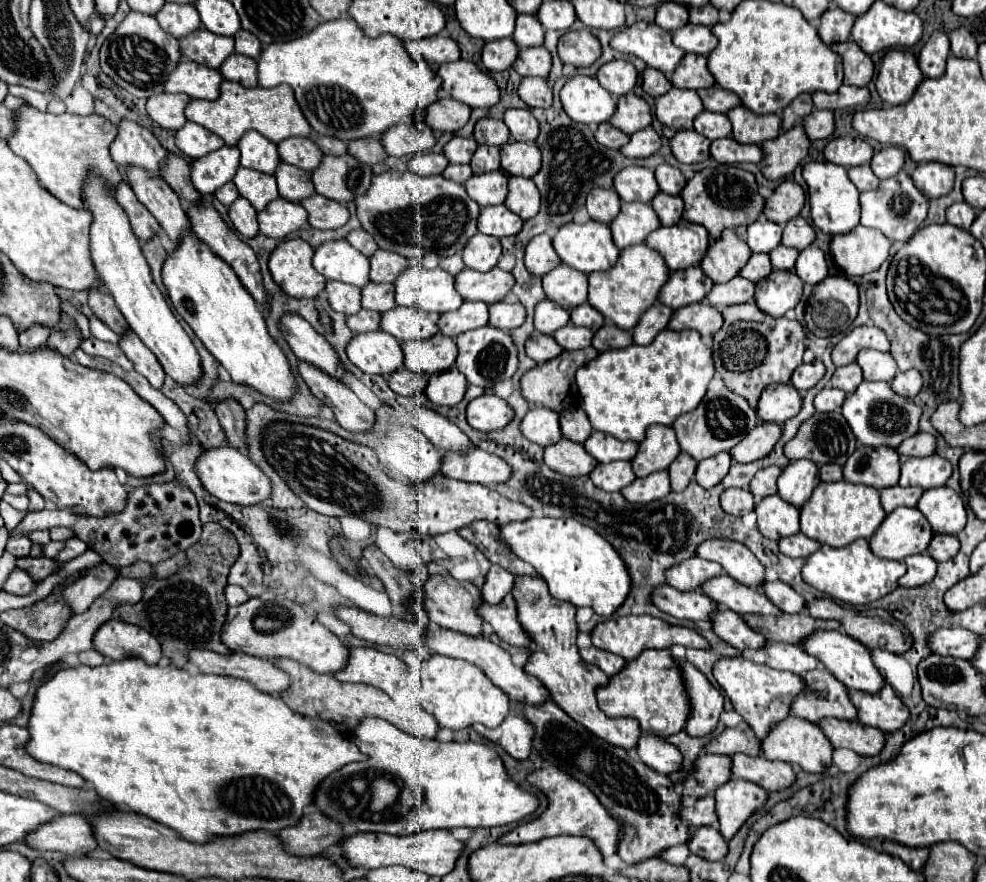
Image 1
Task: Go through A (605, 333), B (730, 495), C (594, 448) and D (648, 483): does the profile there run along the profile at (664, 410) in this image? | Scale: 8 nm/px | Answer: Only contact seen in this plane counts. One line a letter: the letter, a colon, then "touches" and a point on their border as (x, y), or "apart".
A: touches (617, 348)
B: apart
C: touches (616, 437)
D: apart

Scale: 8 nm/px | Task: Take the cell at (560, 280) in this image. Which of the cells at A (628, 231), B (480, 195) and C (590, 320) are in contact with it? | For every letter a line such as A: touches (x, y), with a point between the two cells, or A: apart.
A: apart
B: apart
C: touches (578, 306)

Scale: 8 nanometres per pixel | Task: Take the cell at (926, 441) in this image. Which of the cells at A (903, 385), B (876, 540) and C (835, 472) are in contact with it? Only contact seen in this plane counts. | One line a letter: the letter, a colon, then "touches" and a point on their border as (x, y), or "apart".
A: apart
B: apart
C: apart

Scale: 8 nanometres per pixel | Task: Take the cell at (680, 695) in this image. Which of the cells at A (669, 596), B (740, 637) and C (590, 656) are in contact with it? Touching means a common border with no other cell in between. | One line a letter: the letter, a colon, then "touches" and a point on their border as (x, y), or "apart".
A: apart
B: apart
C: touches (618, 671)

